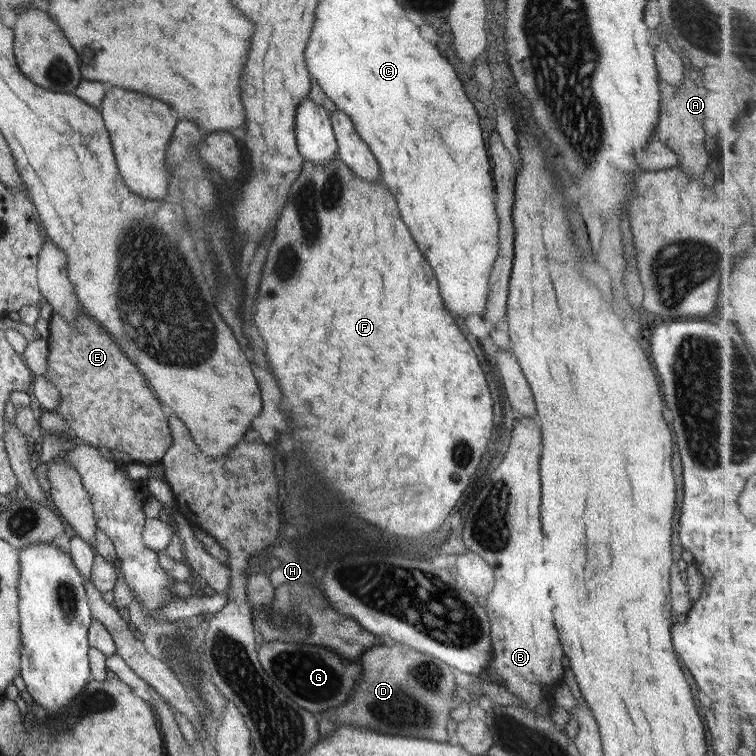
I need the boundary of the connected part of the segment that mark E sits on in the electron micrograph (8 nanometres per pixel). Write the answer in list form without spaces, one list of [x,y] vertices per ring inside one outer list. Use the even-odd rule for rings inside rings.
[[[84,312],[76,318],[76,328],[71,328],[60,316],[52,314],[48,320],[48,355],[43,376],[60,392],[60,403],[54,408],[67,421],[71,434],[92,447],[120,450],[143,466],[158,464],[171,446],[171,435],[166,421],[166,410],[155,398],[144,376],[122,353],[116,341],[106,330]]]

